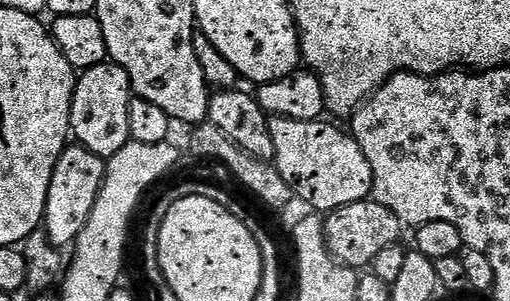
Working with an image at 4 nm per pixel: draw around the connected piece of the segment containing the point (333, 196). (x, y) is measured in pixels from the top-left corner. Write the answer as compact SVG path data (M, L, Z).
M272 117L269 121L271 130L271 142L275 142L275 154L273 160L283 174L287 186L293 188L294 197L298 201L310 204L310 209L321 214L333 212L339 206L347 206L351 202L370 199L373 190L373 175L371 174L371 162L367 162L367 154L359 146L359 142L353 139L348 131L336 128L333 124L325 124L324 119L311 122L299 122L295 118Z

